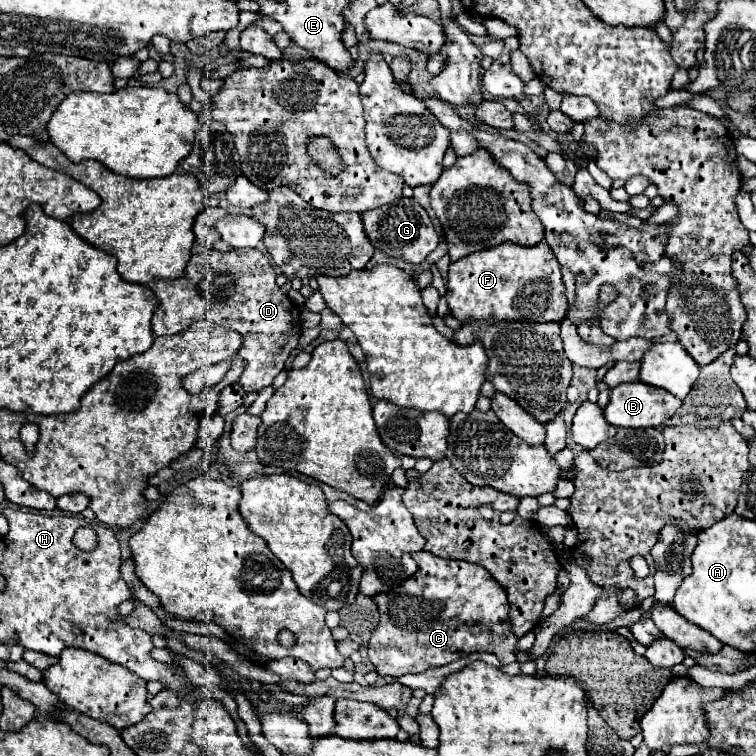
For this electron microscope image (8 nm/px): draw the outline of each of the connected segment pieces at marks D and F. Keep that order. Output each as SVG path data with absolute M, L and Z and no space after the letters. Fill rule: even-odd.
M216 248L204 250L190 258L182 278L156 278L148 282L148 288L160 300L152 318L154 336L184 332L198 320L212 320L218 326L232 328L242 334L244 346L240 348L240 358L246 362L246 368L238 384L246 392L270 386L274 376L284 368L292 350L298 346L300 310L278 288L272 262L256 248L228 252L220 252Z
M544 240L532 248L500 244L464 256L450 264L446 288L448 308L460 322L470 322L472 318L486 322L560 322L568 308L560 264Z

